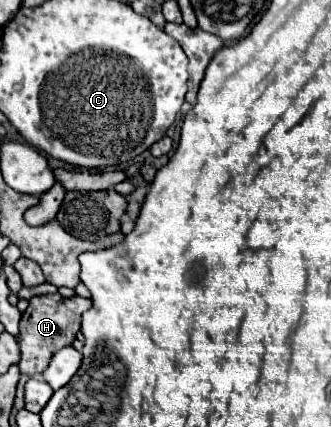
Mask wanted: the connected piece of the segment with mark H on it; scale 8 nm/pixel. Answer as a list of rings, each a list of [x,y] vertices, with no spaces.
[[[54,293],[54,295],[34,295],[28,303],[30,305],[20,319],[20,337],[22,337],[20,371],[26,375],[40,375],[48,367],[50,357],[58,349],[72,345],[72,341],[76,339],[76,333],[80,331],[80,317],[90,307],[92,301],[80,295],[66,299],[60,293]]]

